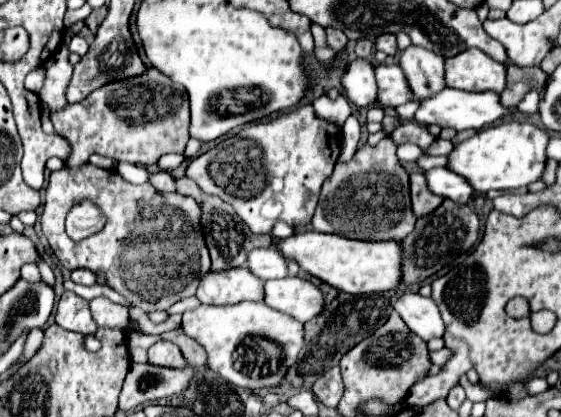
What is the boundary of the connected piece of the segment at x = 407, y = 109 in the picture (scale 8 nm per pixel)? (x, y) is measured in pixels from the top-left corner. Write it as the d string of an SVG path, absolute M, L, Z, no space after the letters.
M411 101L409 103L396 107L398 117L404 120L411 120L414 118L416 111L420 107L420 101Z

